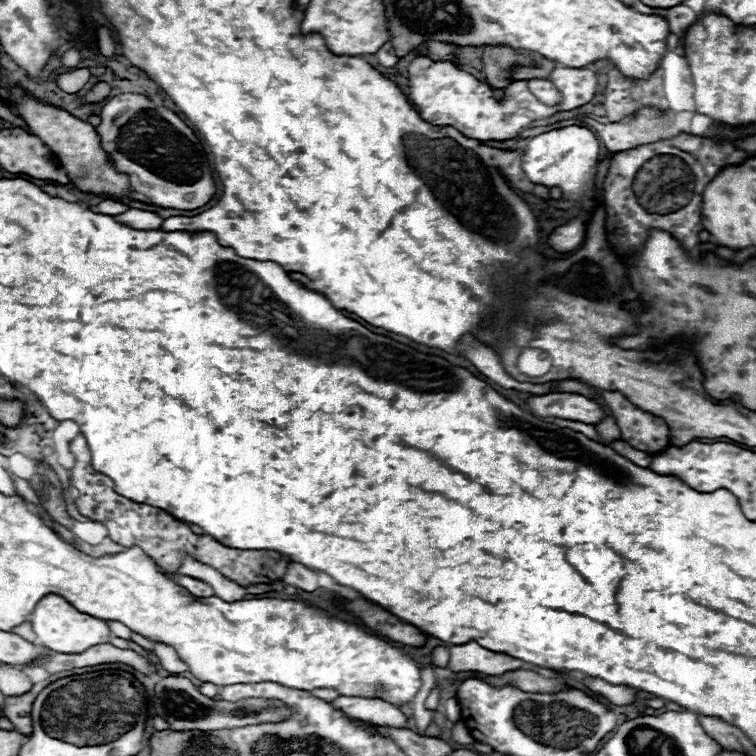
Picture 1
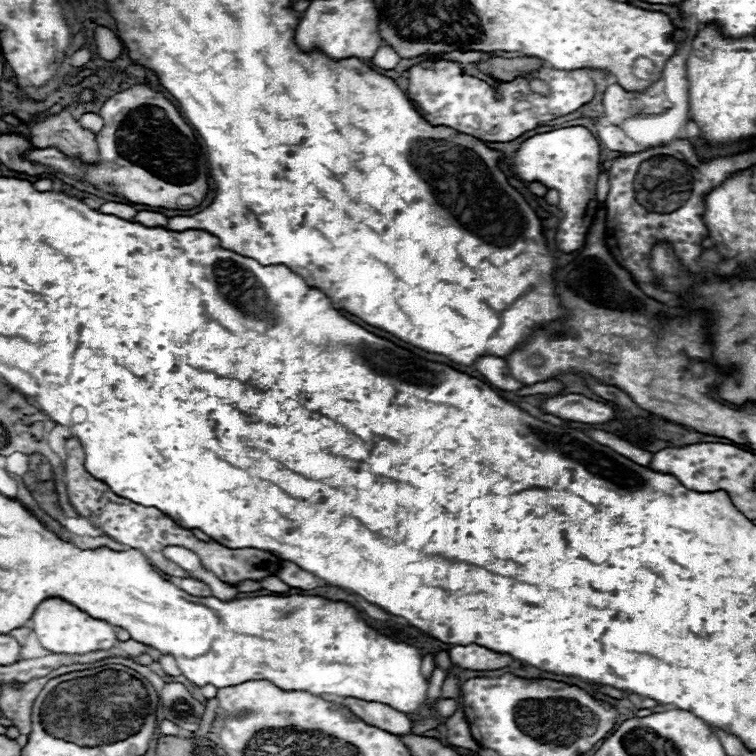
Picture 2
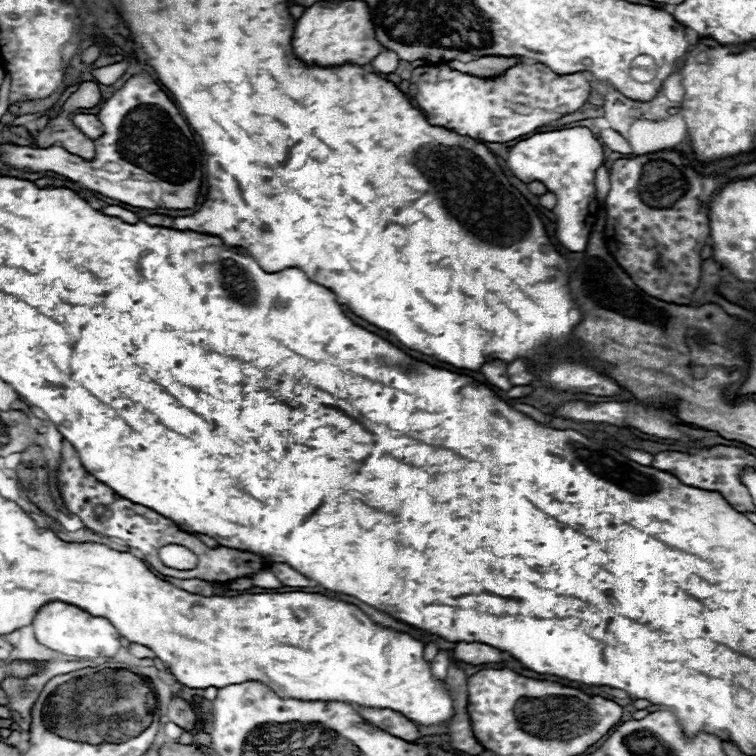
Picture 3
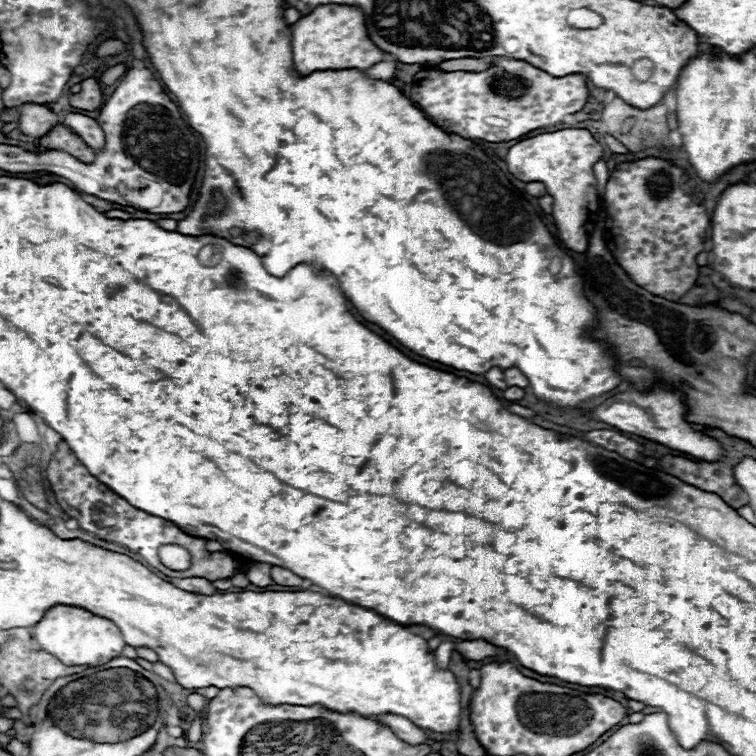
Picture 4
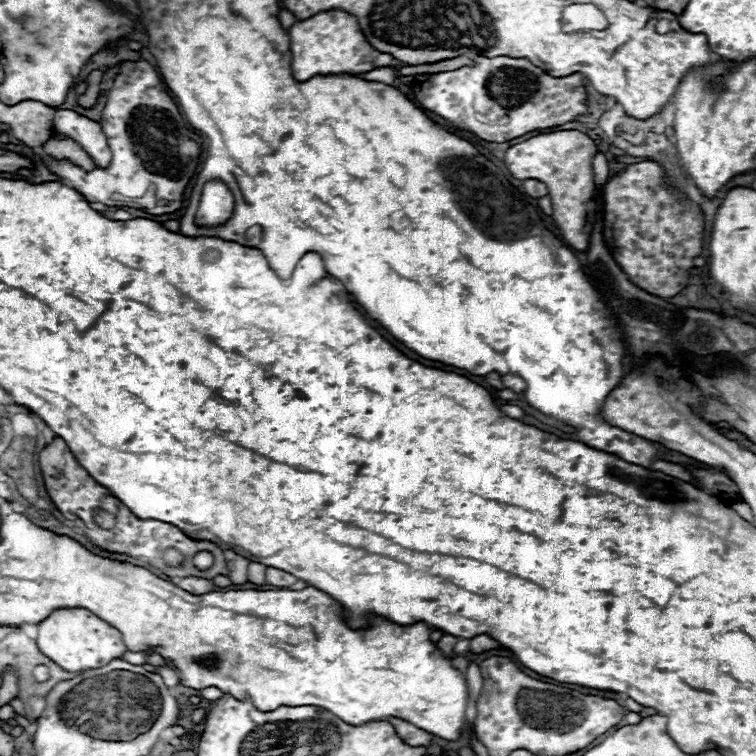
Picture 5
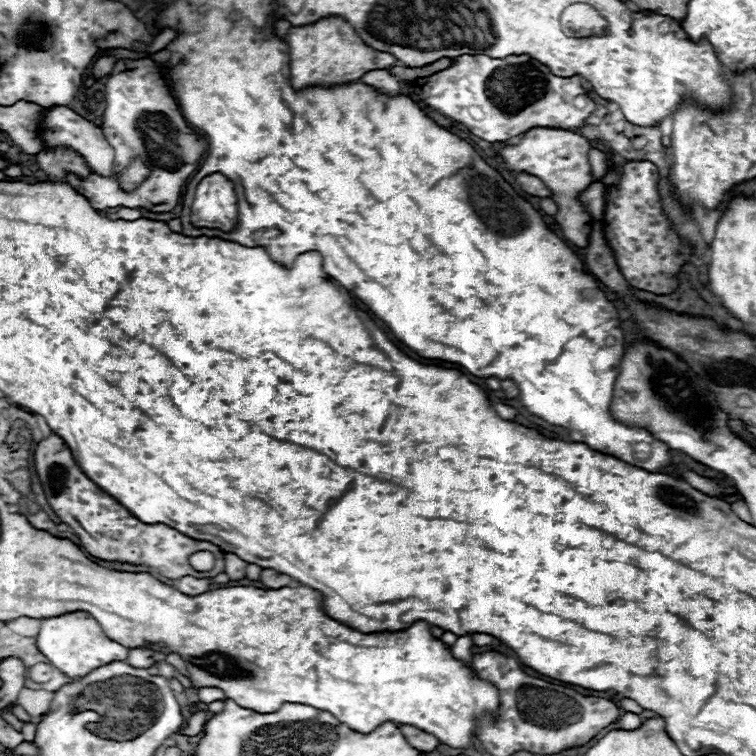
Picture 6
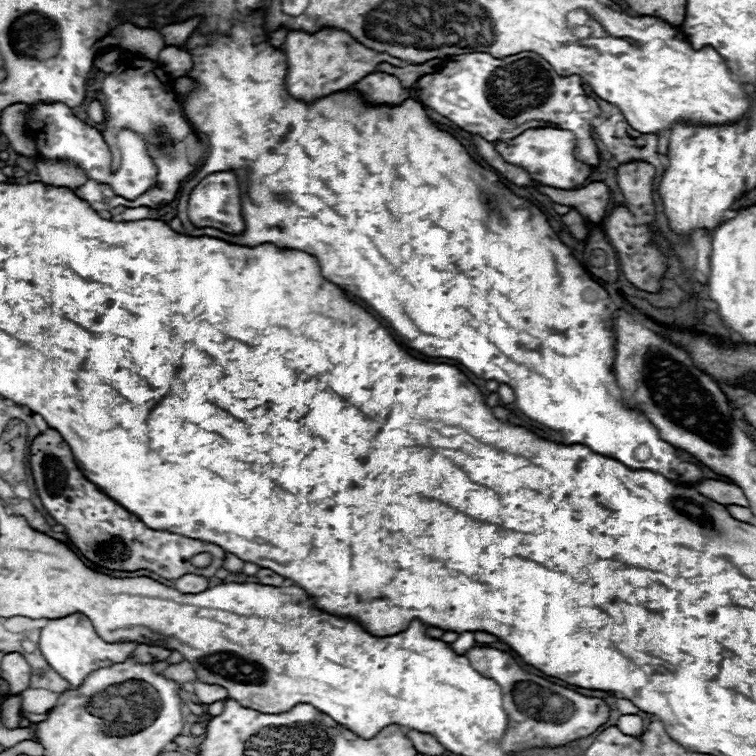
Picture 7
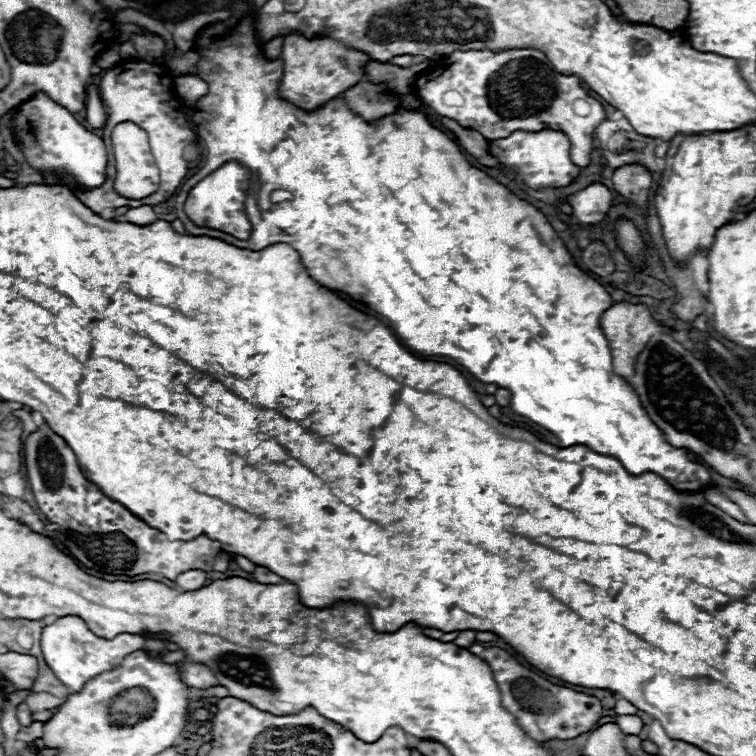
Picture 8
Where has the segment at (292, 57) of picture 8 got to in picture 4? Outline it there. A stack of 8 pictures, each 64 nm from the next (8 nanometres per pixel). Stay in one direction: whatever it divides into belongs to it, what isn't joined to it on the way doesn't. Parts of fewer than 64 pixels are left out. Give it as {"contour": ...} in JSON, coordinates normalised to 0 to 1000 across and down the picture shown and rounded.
{"contour":[[[455,5],[418,8],[410,19],[399,21],[392,32],[386,32],[386,71],[389,71],[389,87],[397,98],[410,98],[415,93],[452,93],[452,90],[484,93],[497,82],[513,77],[513,71],[489,53],[481,16],[474,8],[455,8]]]}

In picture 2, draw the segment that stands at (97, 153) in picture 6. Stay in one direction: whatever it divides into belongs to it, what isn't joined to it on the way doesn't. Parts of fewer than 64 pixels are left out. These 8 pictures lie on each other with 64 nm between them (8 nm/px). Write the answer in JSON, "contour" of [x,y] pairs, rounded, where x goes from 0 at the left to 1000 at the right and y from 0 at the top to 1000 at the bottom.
{"contour":[[[111,151],[108,156],[106,156],[106,164],[108,167],[114,167],[116,172],[122,172],[124,177],[135,169],[135,156],[130,153],[130,151]]]}

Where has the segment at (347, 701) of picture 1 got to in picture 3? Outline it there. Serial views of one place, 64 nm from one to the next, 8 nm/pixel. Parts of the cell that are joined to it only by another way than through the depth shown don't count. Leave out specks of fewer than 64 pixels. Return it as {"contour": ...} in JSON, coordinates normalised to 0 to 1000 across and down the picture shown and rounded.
{"contour":[[[471,934],[471,939],[481,952],[500,960],[503,966],[516,968],[519,974],[526,974],[537,981],[550,981],[556,976],[550,958],[542,955],[534,944],[511,937],[481,937],[481,934]]]}

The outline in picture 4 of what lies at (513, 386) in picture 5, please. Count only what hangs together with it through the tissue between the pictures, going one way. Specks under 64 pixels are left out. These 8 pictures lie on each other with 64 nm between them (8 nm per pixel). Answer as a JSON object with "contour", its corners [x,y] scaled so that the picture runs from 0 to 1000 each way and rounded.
{"contour":[[[677,484],[677,487],[672,487],[667,492],[667,503],[669,503],[672,511],[688,511],[688,513],[696,513],[698,511],[698,500],[683,484]]]}

